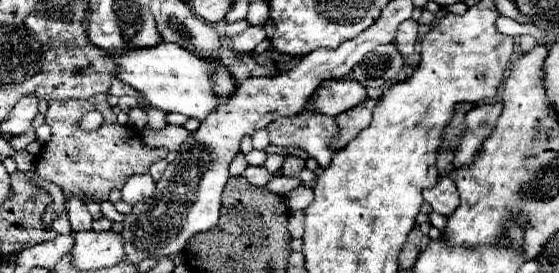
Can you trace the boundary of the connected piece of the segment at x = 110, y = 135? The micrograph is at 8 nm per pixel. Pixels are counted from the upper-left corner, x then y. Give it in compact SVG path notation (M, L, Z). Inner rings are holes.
M94 95L90 99L68 99L64 103L50 103L44 123L50 125L52 137L42 147L42 153L36 159L36 173L38 177L56 183L62 187L66 197L90 197L92 201L100 203L108 199L112 189L122 189L126 179L134 173L148 173L150 165L166 159L166 149L150 149L140 139L136 129L126 125L118 125L112 107L106 101L106 95ZM88 111L104 113L104 123L96 131L82 131L78 121ZM108 113L108 117L106 117Z

